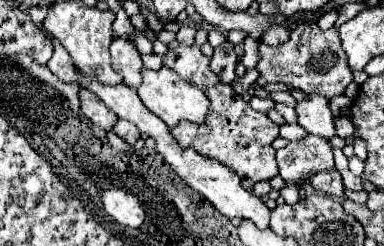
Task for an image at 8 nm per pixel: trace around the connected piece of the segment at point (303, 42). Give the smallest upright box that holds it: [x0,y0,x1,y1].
[258,23,352,99]

